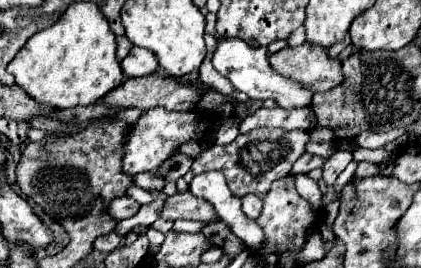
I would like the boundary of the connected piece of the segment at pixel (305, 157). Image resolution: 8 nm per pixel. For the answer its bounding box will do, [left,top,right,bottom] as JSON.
[292,152,324,176]

